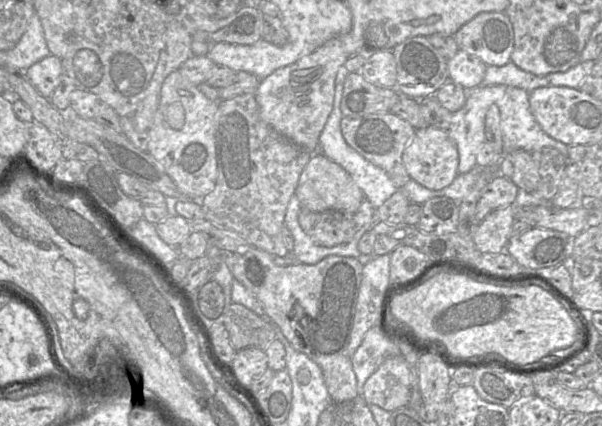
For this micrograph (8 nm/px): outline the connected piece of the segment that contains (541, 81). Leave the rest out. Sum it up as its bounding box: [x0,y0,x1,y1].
[483,61,550,92]

